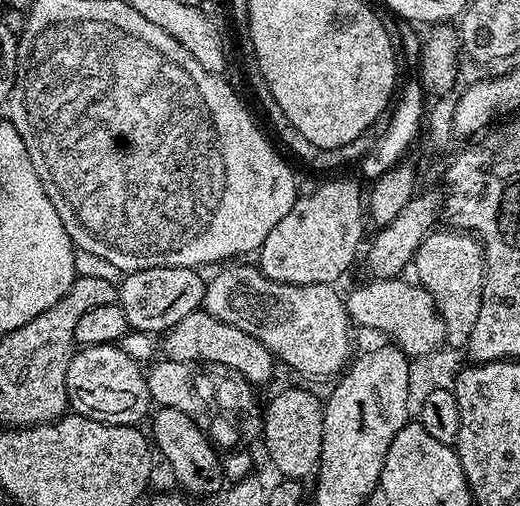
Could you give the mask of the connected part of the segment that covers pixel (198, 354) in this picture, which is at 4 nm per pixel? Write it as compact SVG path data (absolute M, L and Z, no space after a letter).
M205 310L188 314L188 318L176 322L176 326L165 332L164 356L167 360L188 363L191 366L223 364L234 368L253 386L268 383L274 376L274 364L276 365L275 356L263 344L256 342L252 334L244 334L244 330L228 326L228 322L220 322L220 318Z

